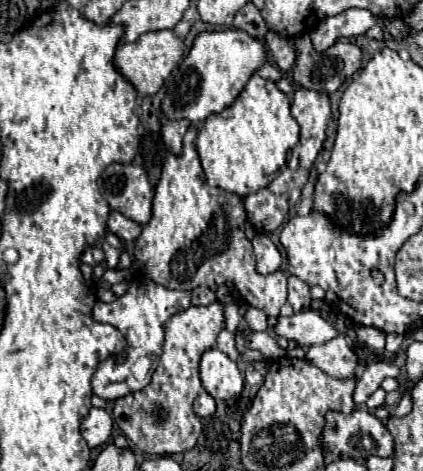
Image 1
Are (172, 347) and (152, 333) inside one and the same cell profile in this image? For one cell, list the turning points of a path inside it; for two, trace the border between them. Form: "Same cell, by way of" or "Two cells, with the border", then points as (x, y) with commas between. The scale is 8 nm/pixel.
Two cells, with the border (151, 381), (154, 368), (156, 367), (155, 362), (158, 361), (162, 354), (165, 322), (171, 316), (184, 312), (187, 309)

